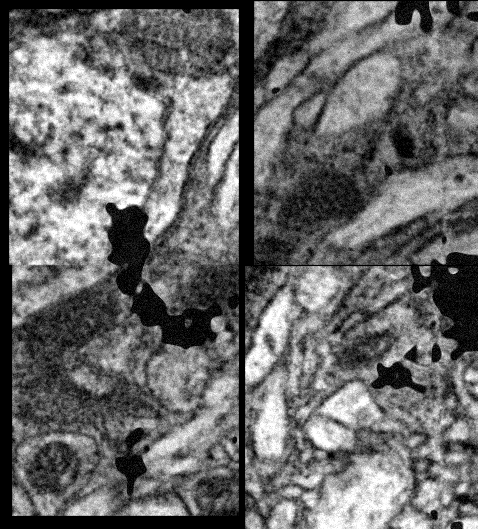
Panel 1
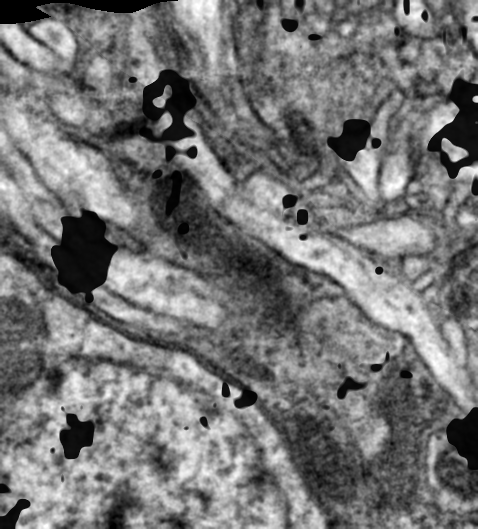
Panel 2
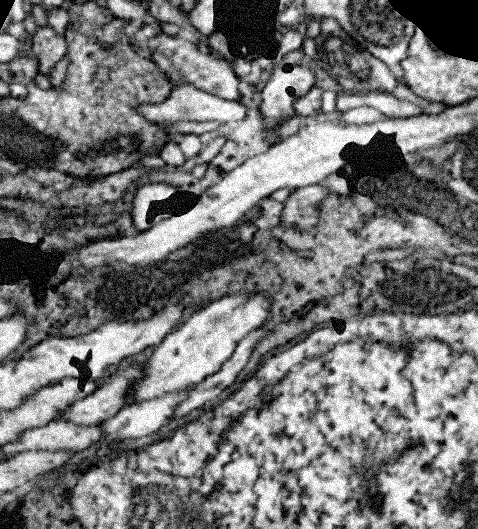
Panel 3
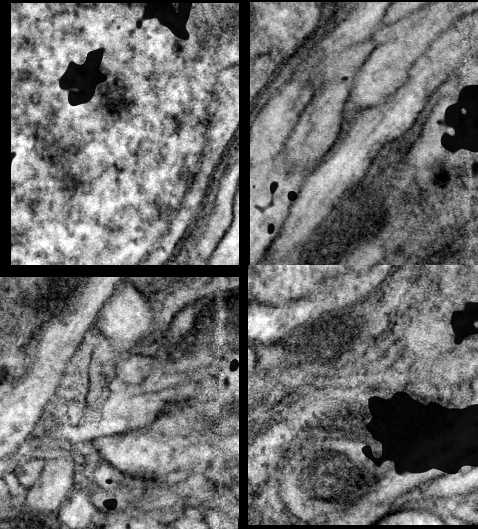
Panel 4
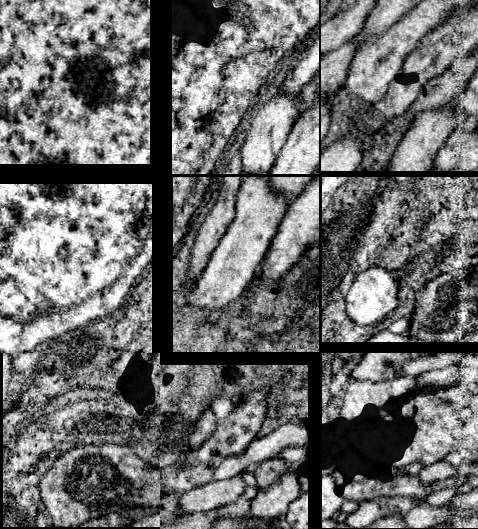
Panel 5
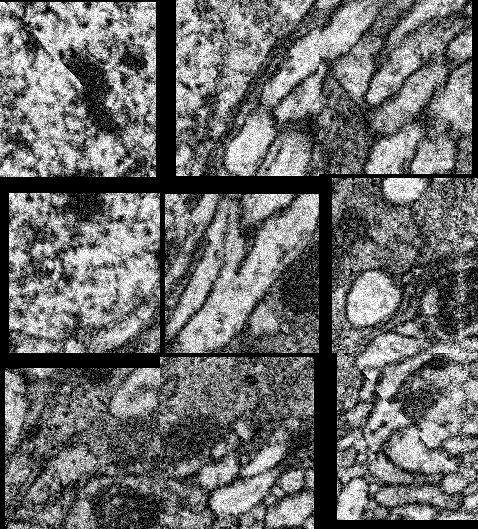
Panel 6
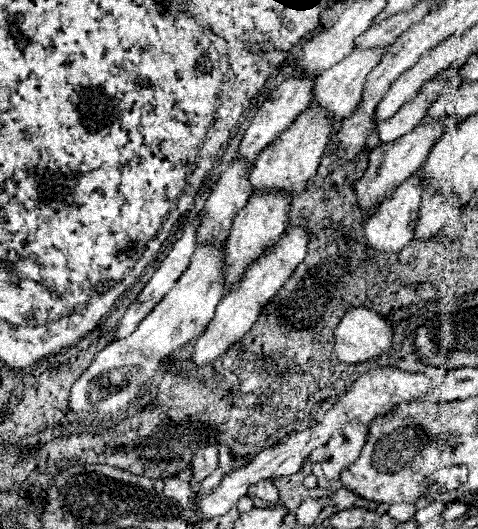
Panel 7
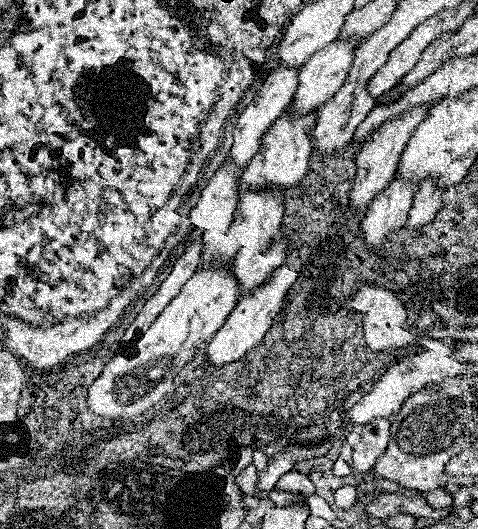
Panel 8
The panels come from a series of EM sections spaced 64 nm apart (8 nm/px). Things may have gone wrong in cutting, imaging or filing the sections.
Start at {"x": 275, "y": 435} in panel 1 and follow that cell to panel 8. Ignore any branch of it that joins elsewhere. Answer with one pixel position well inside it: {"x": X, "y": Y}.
{"x": 282, "y": 527}

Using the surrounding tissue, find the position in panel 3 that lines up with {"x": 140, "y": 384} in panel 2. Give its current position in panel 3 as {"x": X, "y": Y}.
{"x": 267, "y": 416}

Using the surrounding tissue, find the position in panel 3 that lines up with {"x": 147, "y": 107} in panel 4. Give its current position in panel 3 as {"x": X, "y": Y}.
{"x": 270, "y": 476}

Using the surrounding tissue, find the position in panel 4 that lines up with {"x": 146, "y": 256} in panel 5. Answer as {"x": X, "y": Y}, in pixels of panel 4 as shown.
{"x": 164, "y": 251}

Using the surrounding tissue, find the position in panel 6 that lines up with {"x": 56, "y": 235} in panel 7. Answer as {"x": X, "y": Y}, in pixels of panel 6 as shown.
{"x": 87, "y": 252}

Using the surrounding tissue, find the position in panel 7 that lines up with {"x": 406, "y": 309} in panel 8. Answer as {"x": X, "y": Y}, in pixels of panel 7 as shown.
{"x": 400, "y": 340}

